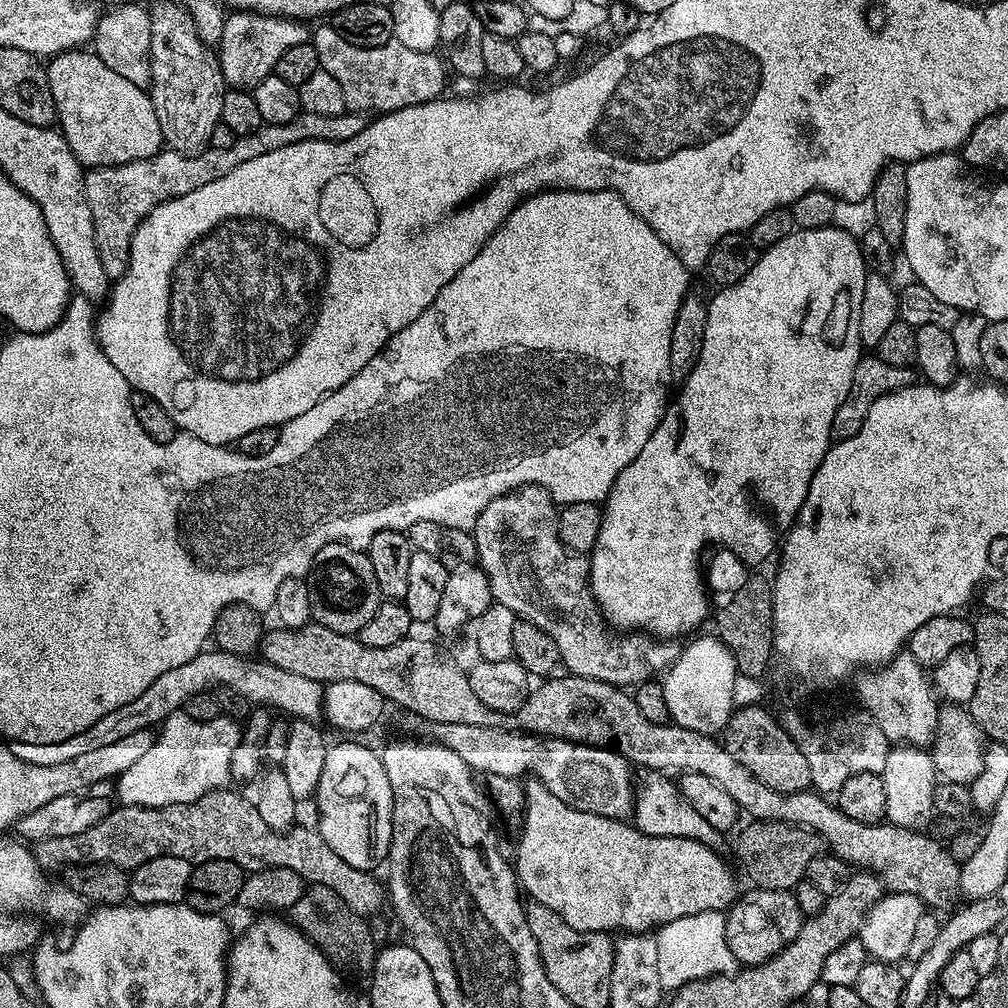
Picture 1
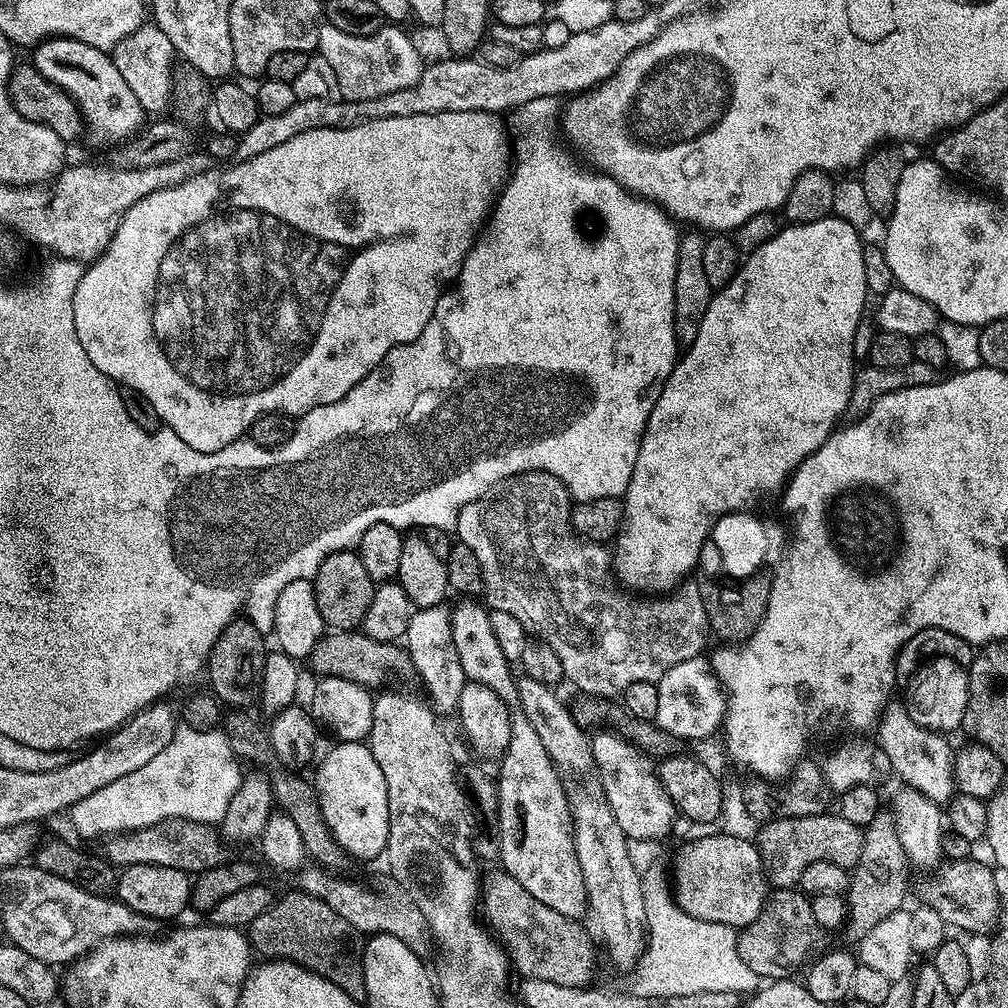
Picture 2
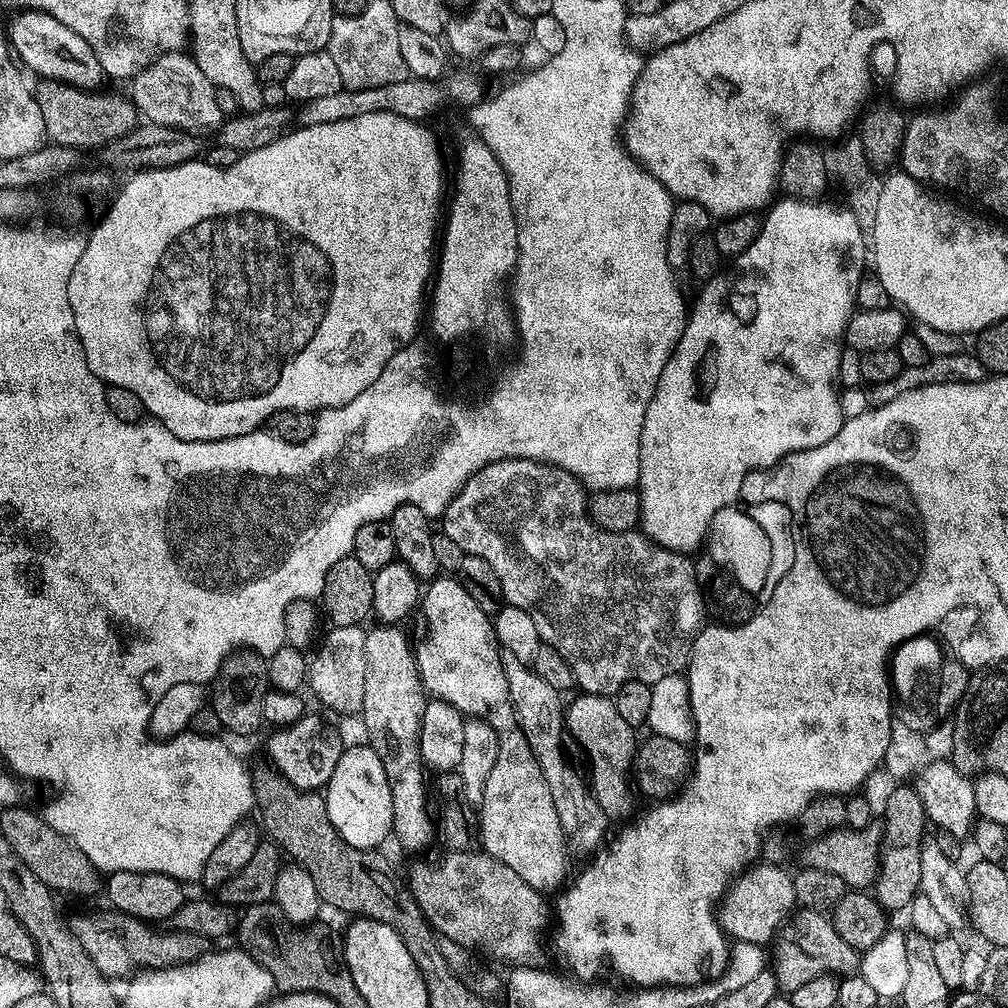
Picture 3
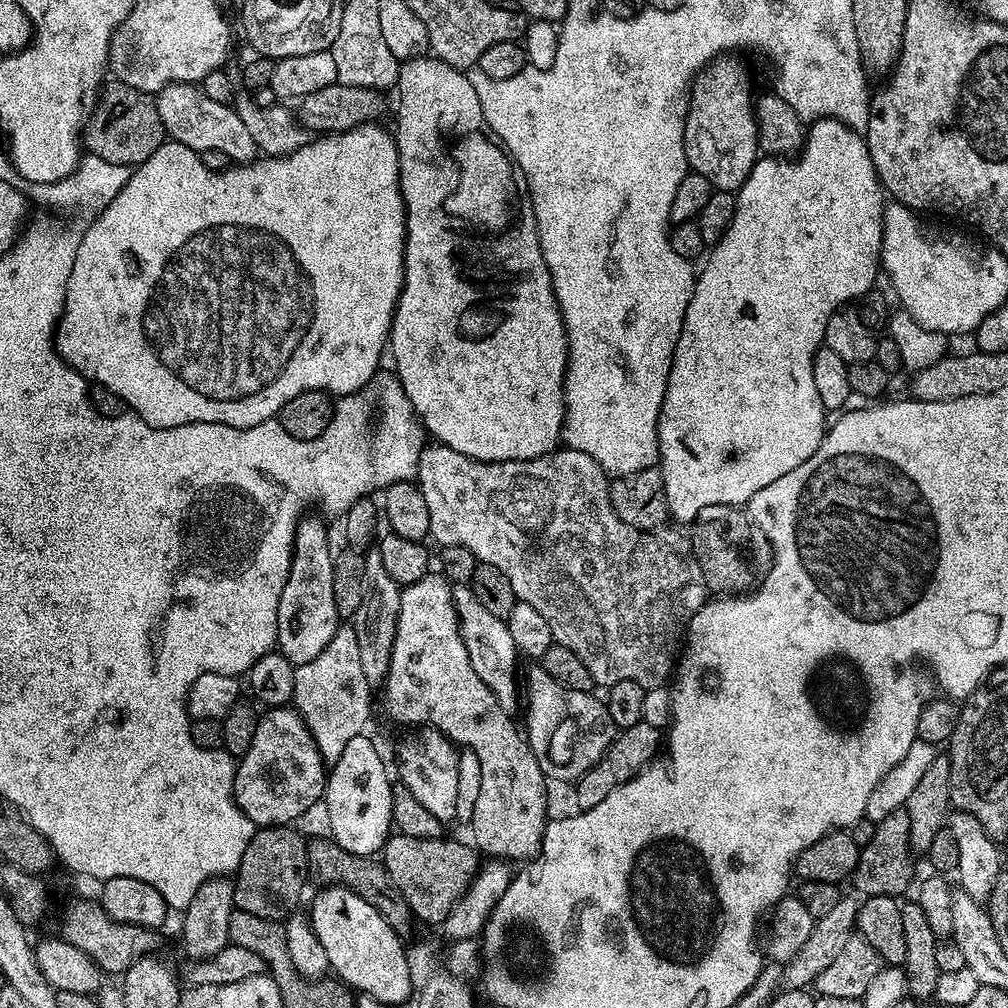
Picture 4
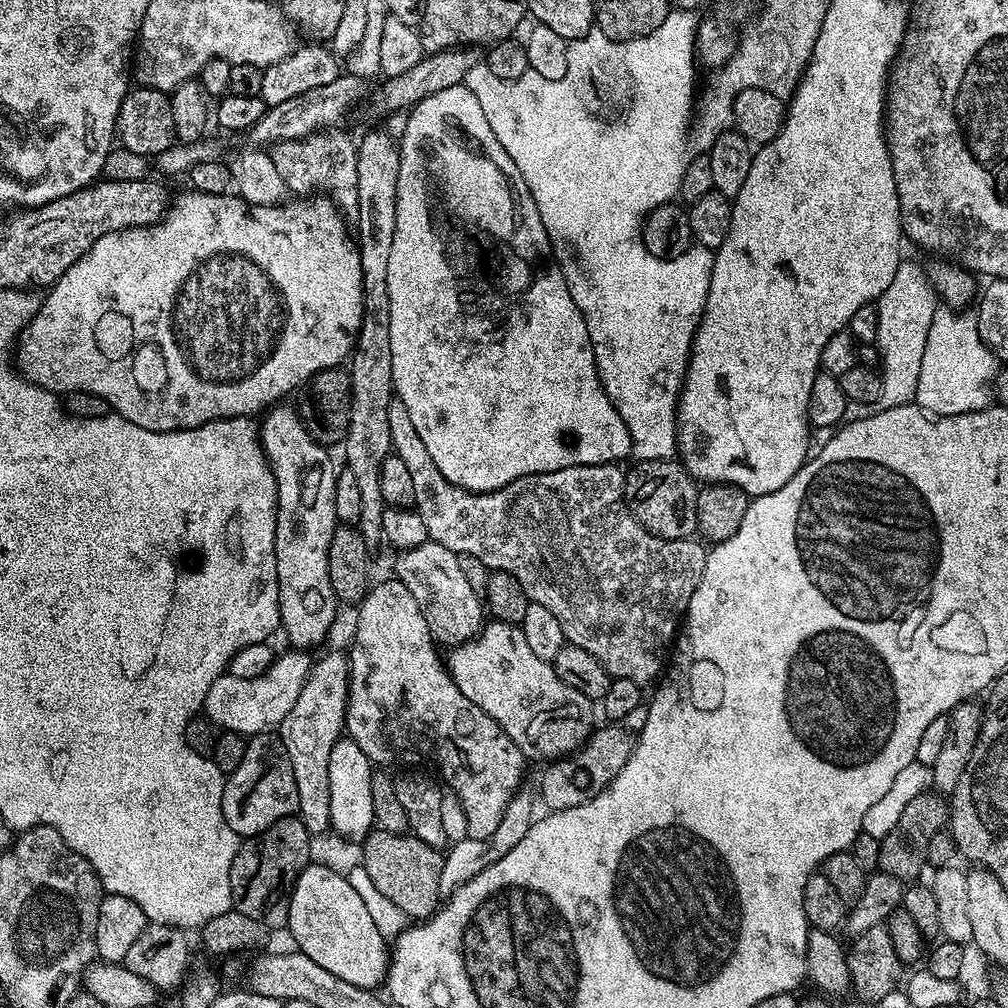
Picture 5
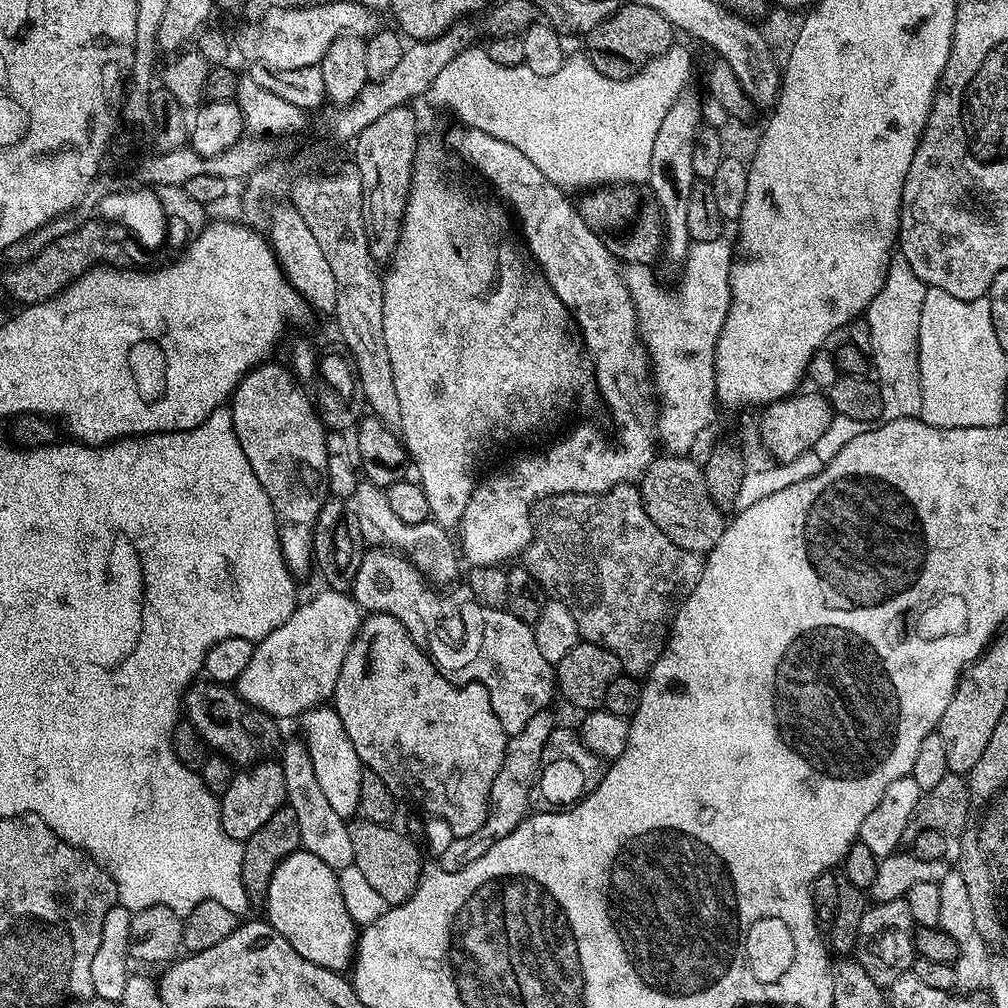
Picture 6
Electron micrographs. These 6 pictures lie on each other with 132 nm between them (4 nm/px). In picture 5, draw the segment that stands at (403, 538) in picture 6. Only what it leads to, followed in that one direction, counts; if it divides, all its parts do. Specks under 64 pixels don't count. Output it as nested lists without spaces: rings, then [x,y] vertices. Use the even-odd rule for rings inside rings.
[[[429,539],[422,546],[403,549],[397,556],[395,579],[402,581],[420,603],[432,639],[447,646],[474,640],[486,623],[486,608],[481,593],[472,589],[466,574],[462,574],[460,556]]]

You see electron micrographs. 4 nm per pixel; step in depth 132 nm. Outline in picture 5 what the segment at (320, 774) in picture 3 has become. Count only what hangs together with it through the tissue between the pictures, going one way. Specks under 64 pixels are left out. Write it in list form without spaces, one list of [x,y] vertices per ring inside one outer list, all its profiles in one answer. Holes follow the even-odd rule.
[[[279,735],[251,737],[238,770],[227,773],[224,781],[222,814],[230,830],[234,830],[241,838],[257,836],[262,830],[274,826],[274,822],[297,813],[298,786],[294,782],[294,770],[290,770],[290,758],[284,752]]]

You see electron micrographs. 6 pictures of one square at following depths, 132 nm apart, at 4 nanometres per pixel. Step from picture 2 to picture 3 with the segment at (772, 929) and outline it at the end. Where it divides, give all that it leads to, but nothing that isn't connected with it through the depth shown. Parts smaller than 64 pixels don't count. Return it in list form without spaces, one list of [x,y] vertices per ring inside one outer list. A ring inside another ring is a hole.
[[[797,911],[791,921],[791,928],[792,932],[785,931],[774,944],[776,981],[783,991],[785,988],[785,993],[790,994],[805,982],[814,982],[822,976],[845,978],[859,969],[861,953],[839,936],[838,930],[834,930],[831,919],[825,913]]]

